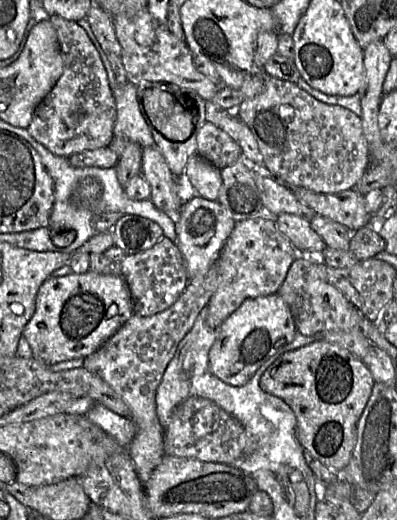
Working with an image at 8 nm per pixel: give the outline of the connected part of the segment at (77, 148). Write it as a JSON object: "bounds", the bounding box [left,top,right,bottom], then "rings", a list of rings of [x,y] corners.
{"bounds":[27,16,116,158],"rings":[[[49,16],[48,20],[57,33],[64,69],[55,86],[35,109],[27,130],[53,154],[67,158],[75,153],[108,147],[114,138],[116,104],[100,54],[87,32],[77,22],[59,16]]]}

